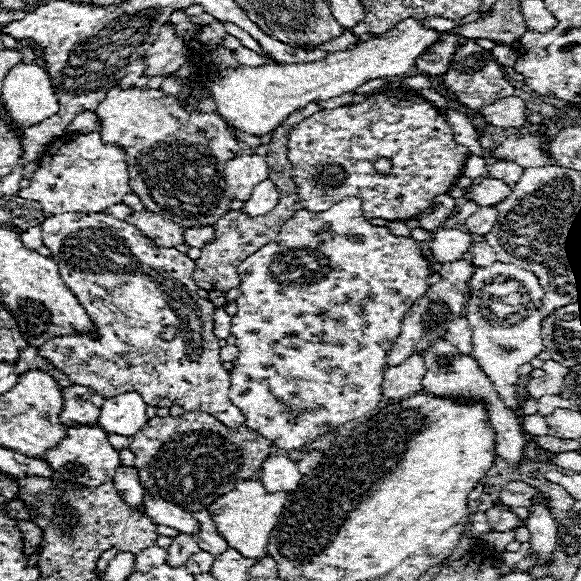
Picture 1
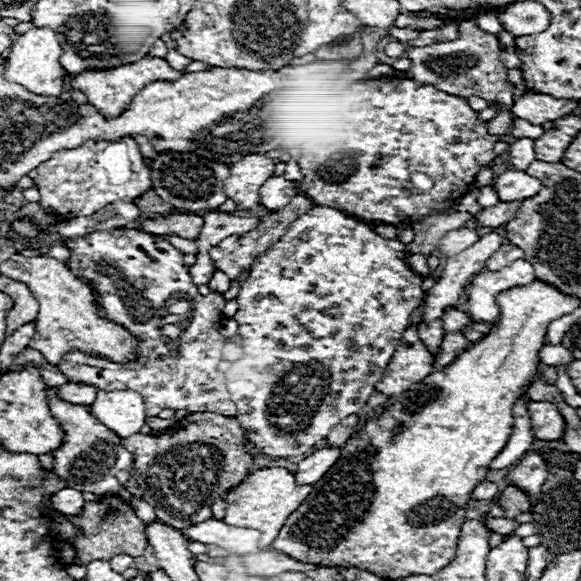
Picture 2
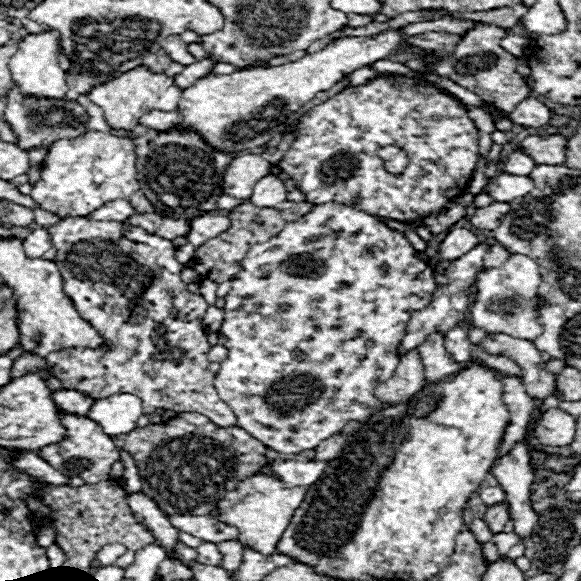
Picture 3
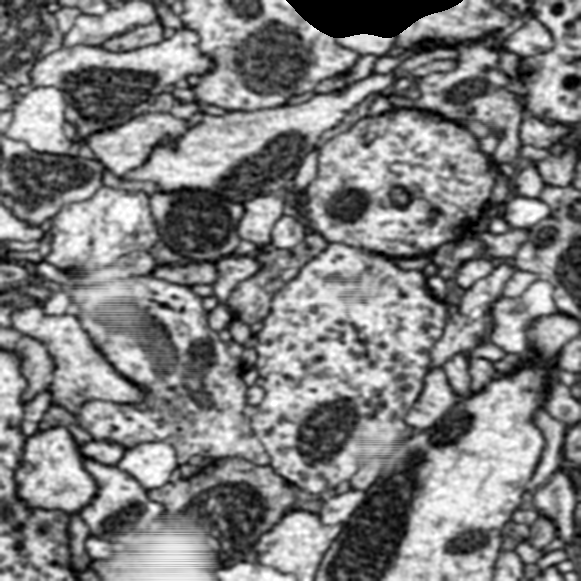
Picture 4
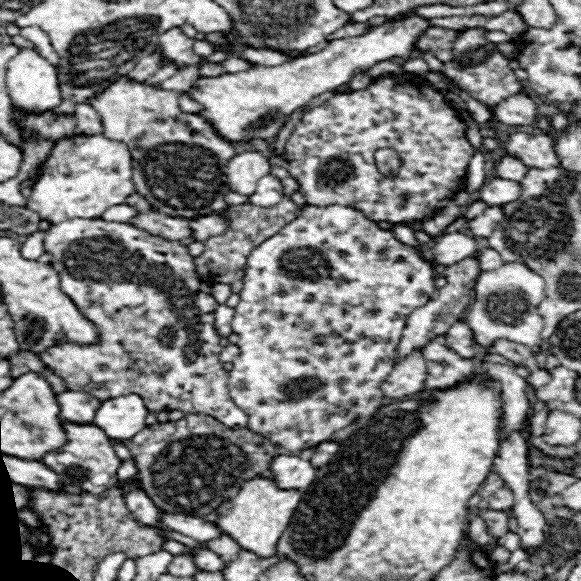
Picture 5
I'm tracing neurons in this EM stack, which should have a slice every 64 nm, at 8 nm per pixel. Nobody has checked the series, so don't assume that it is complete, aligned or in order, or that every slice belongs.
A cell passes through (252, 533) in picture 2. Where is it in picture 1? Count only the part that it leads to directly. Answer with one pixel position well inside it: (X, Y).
(165, 515)

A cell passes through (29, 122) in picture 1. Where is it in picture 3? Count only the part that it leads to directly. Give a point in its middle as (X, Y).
(34, 68)

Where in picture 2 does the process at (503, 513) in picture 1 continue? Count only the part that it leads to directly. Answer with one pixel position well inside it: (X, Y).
(512, 500)

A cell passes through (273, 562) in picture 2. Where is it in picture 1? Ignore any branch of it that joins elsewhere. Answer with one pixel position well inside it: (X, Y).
(231, 570)

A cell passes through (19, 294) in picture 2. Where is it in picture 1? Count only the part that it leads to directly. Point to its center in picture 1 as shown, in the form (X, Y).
(9, 344)

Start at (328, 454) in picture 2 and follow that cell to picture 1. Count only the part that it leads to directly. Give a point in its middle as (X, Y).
(277, 474)

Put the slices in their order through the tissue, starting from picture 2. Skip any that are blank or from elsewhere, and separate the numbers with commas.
2, 4, 3, 5, 1

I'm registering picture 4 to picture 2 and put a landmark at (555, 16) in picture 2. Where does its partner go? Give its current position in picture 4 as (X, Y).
(557, 38)

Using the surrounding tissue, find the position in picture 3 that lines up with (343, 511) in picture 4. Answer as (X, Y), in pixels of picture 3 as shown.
(311, 474)

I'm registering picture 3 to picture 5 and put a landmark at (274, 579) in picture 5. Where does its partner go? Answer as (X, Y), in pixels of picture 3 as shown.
(277, 579)

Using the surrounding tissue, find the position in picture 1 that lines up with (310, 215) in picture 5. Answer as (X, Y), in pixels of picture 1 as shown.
(305, 220)

